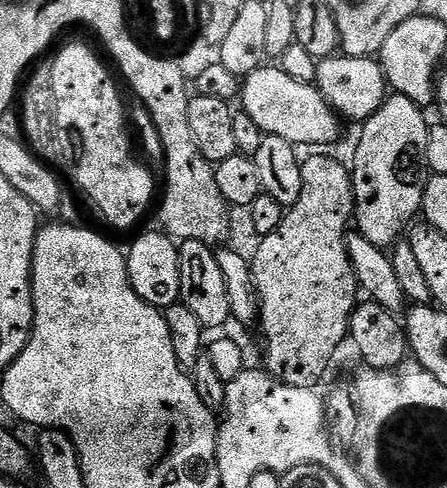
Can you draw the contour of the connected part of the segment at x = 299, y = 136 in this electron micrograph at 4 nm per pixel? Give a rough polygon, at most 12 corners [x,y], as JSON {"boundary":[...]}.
{"boundary":[[277,65],[244,76],[239,103],[263,134],[301,149],[341,135],[316,86]]}

